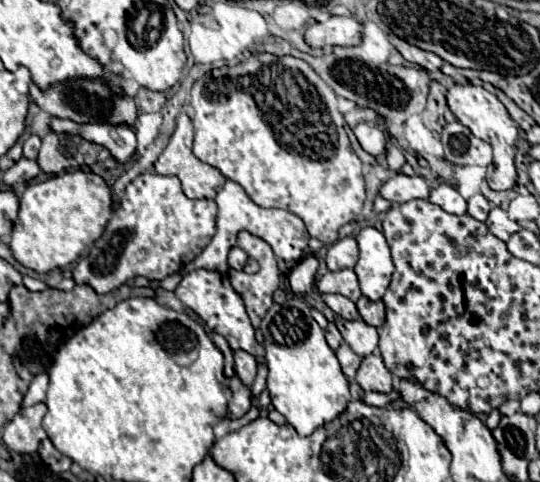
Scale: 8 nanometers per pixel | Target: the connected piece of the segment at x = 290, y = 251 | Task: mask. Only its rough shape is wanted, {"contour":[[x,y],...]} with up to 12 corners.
{"contour":[[233,180],[215,196],[217,234],[181,274],[227,274],[229,250],[243,230],[281,260],[309,250],[305,222],[261,208]]}

